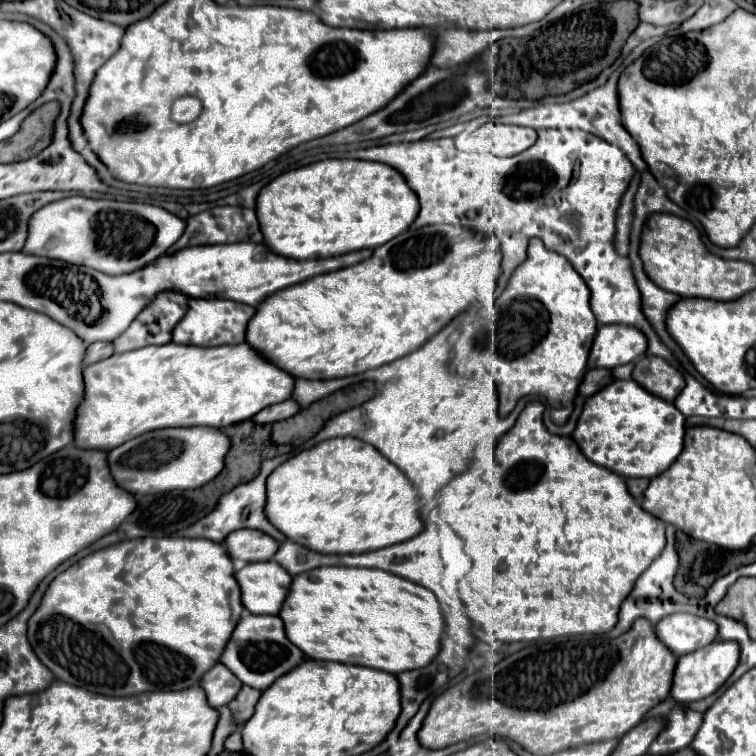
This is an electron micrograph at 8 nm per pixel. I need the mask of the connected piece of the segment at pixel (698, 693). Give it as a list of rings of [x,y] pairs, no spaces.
[[[714,640],[712,644],[696,650],[696,652],[680,656],[670,696],[676,702],[694,702],[694,700],[702,700],[702,698],[714,694],[730,678],[730,674],[738,666],[738,660],[740,660],[740,646],[734,640],[730,640],[730,642]]]

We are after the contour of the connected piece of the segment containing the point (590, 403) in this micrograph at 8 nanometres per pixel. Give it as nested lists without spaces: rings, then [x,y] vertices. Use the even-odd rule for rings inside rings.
[[[614,380],[586,400],[572,438],[582,454],[598,466],[624,478],[654,478],[682,452],[684,414],[672,402],[646,392],[634,380]]]

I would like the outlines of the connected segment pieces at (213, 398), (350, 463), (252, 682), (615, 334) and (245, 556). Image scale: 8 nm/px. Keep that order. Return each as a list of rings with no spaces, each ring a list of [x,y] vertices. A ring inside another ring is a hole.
[[[228,344],[228,346],[146,346],[140,350],[114,354],[100,364],[84,366],[86,394],[80,404],[74,422],[74,444],[78,448],[90,450],[112,450],[126,440],[132,440],[144,432],[158,428],[186,428],[186,426],[214,426],[224,428],[250,420],[256,412],[266,406],[284,402],[294,392],[294,376],[278,366],[272,366],[262,354],[258,354],[250,344]]]
[[[336,438],[318,444],[308,452],[300,452],[292,460],[280,464],[268,476],[268,520],[288,540],[302,544],[322,554],[362,554],[376,548],[386,548],[396,542],[406,542],[424,530],[420,518],[420,498],[412,482],[386,460],[374,446],[358,438]]]
[[[244,614],[232,634],[232,640],[228,642],[220,662],[226,664],[236,678],[242,684],[248,684],[250,688],[256,690],[266,690],[272,686],[280,676],[288,674],[292,668],[296,668],[300,662],[304,662],[304,652],[296,648],[284,630],[284,622],[280,616],[254,616],[254,614]]]
[[[604,324],[598,328],[590,350],[588,368],[616,368],[628,364],[646,352],[646,336],[626,324]]]
[[[236,530],[224,540],[224,546],[230,558],[244,562],[270,560],[278,550],[278,542],[260,530]]]

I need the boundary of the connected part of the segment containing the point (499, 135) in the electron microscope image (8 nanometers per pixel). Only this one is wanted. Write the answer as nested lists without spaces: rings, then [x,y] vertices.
[[[488,122],[484,126],[480,126],[476,132],[464,136],[460,134],[460,148],[462,150],[474,150],[474,152],[492,152],[496,156],[514,156],[524,152],[526,148],[530,148],[536,142],[536,130],[532,128],[524,128],[524,126],[506,126],[506,124],[496,124],[496,122]]]

